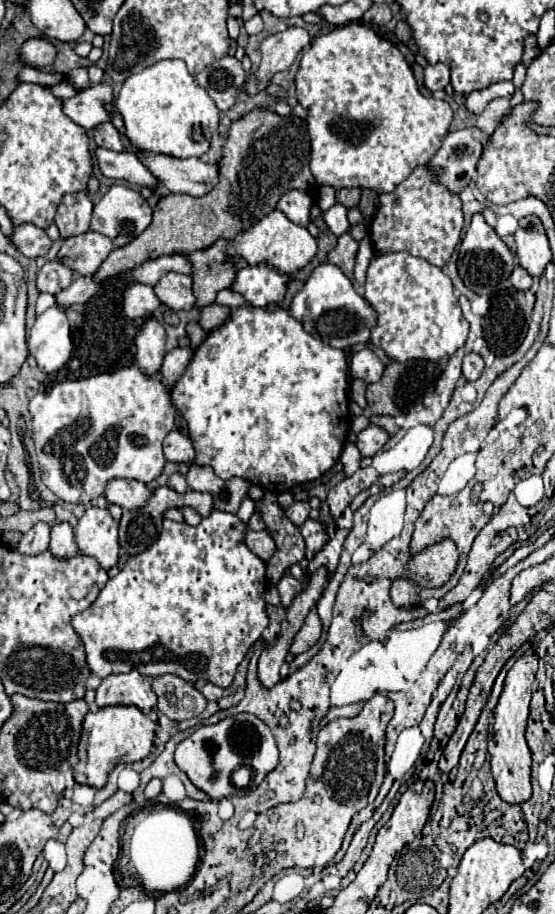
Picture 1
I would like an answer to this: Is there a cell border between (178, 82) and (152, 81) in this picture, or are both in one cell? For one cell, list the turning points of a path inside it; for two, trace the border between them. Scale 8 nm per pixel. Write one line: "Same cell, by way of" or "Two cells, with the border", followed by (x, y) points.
Same cell, by way of (152, 83)

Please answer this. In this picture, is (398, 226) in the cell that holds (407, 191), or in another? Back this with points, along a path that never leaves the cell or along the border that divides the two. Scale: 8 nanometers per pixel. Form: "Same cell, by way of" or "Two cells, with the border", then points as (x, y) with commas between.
Same cell, by way of (408, 210)

